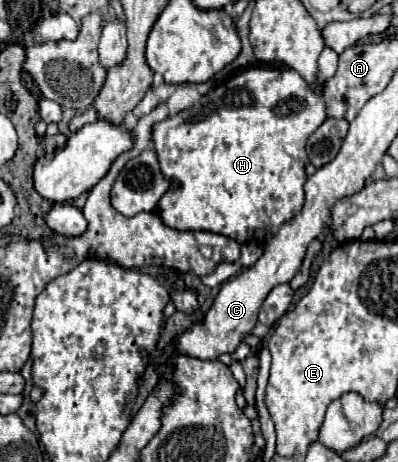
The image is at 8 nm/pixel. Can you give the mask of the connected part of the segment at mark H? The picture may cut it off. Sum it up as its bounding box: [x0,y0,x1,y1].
[153,67,325,243]

